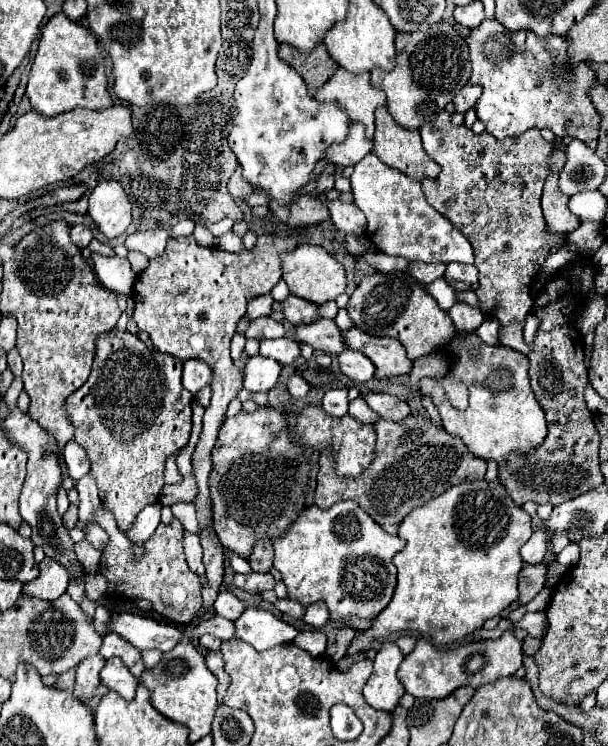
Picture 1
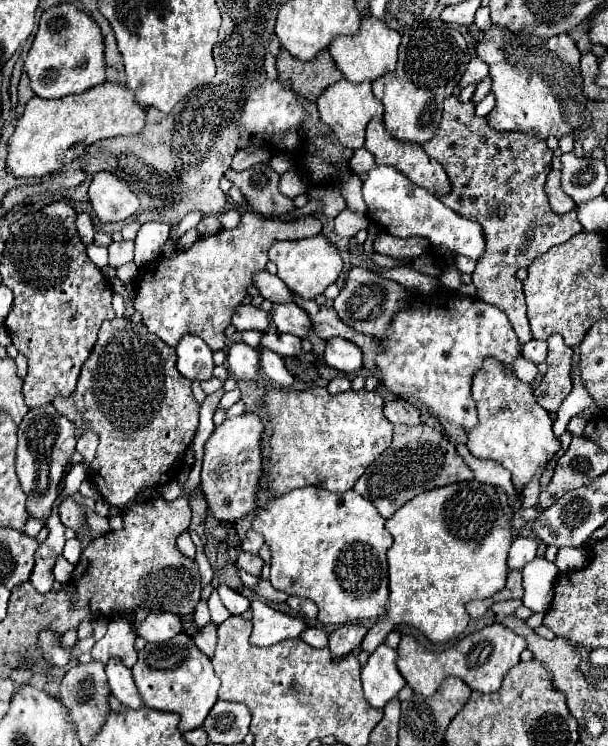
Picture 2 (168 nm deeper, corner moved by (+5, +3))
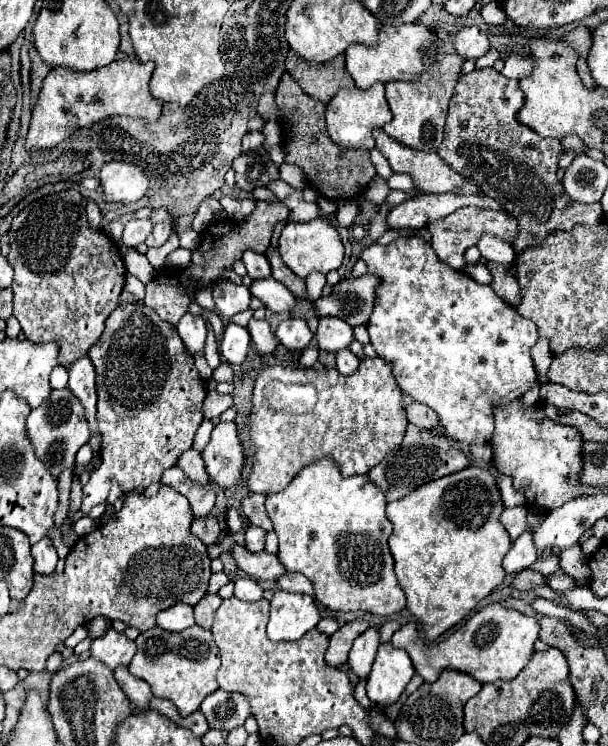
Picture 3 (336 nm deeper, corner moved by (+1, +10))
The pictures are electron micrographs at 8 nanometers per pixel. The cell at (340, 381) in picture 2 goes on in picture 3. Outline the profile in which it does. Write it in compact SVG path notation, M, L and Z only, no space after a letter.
M341 348L337 354L335 354L335 358L337 358L337 370L345 376L349 376L351 372L355 372L357 370L357 366L359 366L359 358L349 350L349 348Z

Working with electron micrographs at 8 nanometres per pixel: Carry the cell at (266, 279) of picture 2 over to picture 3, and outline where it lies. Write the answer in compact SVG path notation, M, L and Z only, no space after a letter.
M245 250L243 252L243 264L247 268L247 274L251 278L267 278L271 276L271 268L269 268L269 262L265 260L263 254L255 252L255 250Z

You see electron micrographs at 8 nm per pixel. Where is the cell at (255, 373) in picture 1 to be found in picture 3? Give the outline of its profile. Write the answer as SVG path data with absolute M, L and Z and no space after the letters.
M229 322L225 324L225 332L223 332L223 340L221 340L221 354L229 364L241 364L247 356L251 344L251 336L247 332L247 328Z

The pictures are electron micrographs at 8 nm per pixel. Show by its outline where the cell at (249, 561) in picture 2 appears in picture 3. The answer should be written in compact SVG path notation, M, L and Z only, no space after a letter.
M249 524L245 530L245 548L251 552L263 552L265 548L265 530Z

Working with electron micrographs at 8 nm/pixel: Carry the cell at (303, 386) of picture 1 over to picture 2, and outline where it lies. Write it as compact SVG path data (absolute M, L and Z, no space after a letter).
M261 351L261 353L263 353L261 369L265 371L265 375L267 375L273 383L277 383L279 387L283 387L283 389L291 387L291 385L293 385L293 375L285 369L283 359L281 359L277 353L273 353L273 351Z

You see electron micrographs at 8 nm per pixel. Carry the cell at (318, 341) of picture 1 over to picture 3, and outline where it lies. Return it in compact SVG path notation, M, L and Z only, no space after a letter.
M271 276L261 278L261 280L253 280L249 290L255 298L259 298L265 304L265 308L269 308L273 312L283 314L283 312L289 312L295 306L293 294L281 282L277 282Z

